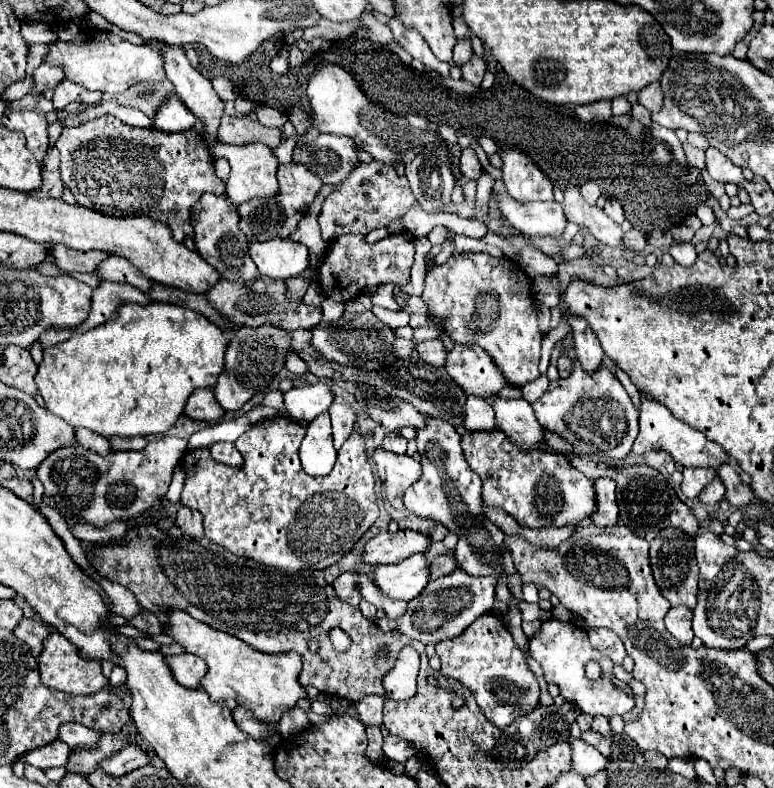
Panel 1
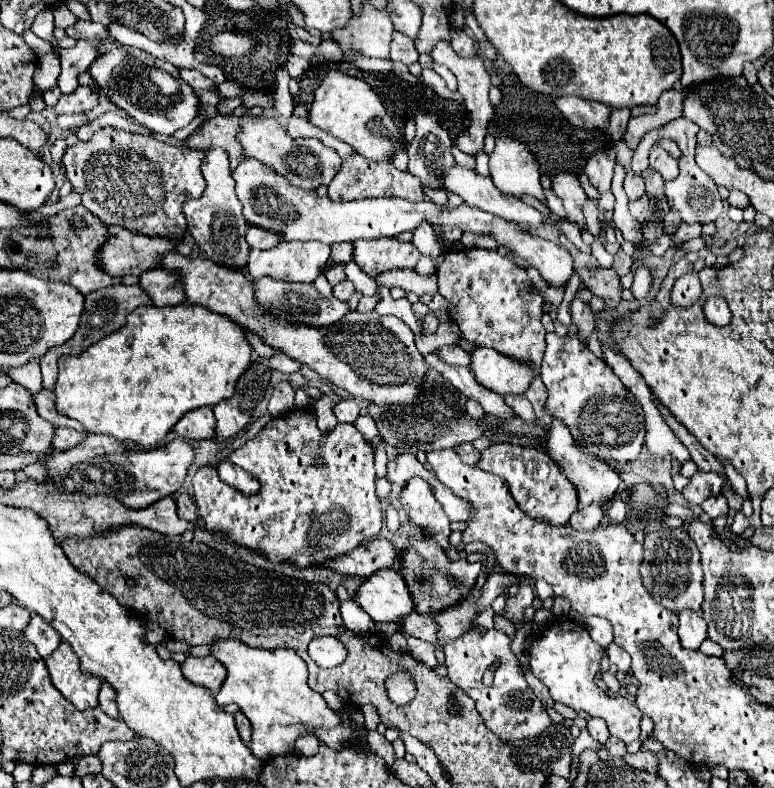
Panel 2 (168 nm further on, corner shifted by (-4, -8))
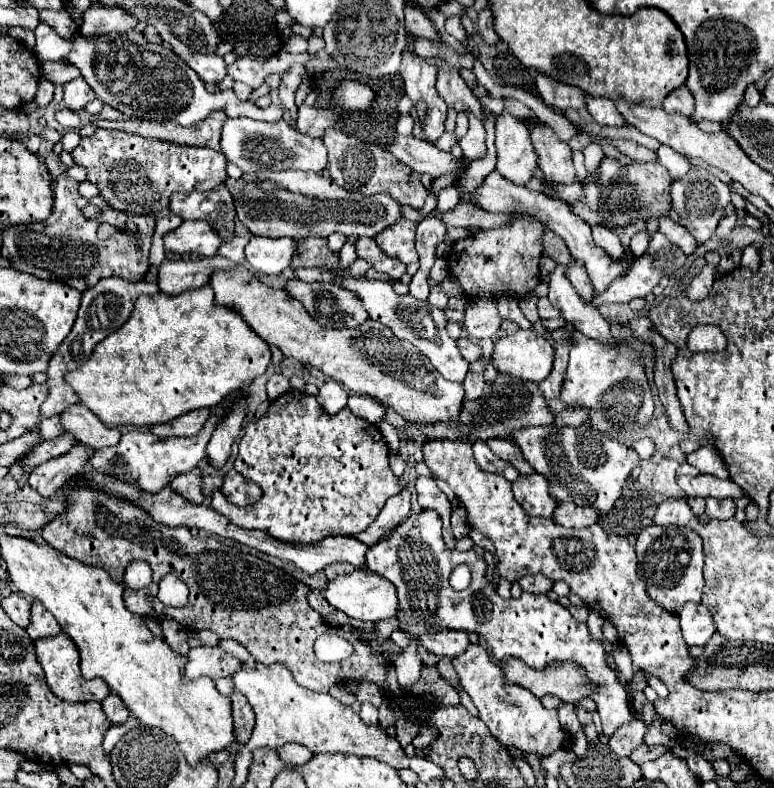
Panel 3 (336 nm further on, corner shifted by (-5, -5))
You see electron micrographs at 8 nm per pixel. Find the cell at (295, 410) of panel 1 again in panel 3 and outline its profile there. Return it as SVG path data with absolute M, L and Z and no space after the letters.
M350 395L348 397L348 407L352 409L352 413L356 413L356 417L364 417L366 421L372 421L374 425L380 425L386 417L386 407L368 395Z

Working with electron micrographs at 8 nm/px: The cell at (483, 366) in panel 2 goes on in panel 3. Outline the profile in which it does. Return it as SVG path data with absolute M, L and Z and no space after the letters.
M520 329L494 343L492 363L500 373L540 383L552 371L554 347L538 333Z

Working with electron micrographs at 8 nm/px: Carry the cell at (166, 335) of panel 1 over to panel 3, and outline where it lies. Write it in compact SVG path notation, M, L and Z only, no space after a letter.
M200 287L196 291L184 291L178 295L156 293L136 299L132 317L100 345L96 345L92 357L76 371L66 375L68 385L104 425L138 425L148 427L156 423L168 423L194 409L212 409L242 385L252 383L270 365L270 345L258 337L248 323L236 313L236 309L216 305L214 291Z

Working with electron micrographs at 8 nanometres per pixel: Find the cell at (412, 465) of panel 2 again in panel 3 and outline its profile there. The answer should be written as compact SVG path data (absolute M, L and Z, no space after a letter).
M404 489L404 493L392 497L384 505L384 509L376 517L376 521L372 521L372 525L366 531L356 533L352 537L356 537L360 543L370 547L370 545L378 543L390 529L394 529L398 523L402 523L408 517L408 511L410 511L410 491Z

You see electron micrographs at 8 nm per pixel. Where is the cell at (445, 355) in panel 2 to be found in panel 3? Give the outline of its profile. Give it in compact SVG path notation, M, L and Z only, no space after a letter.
M458 339L458 345L460 345L460 353L462 353L462 357L464 357L466 361L470 361L470 363L482 359L482 355L484 355L482 349L480 349L478 345L474 345L472 341L468 341L468 339Z

